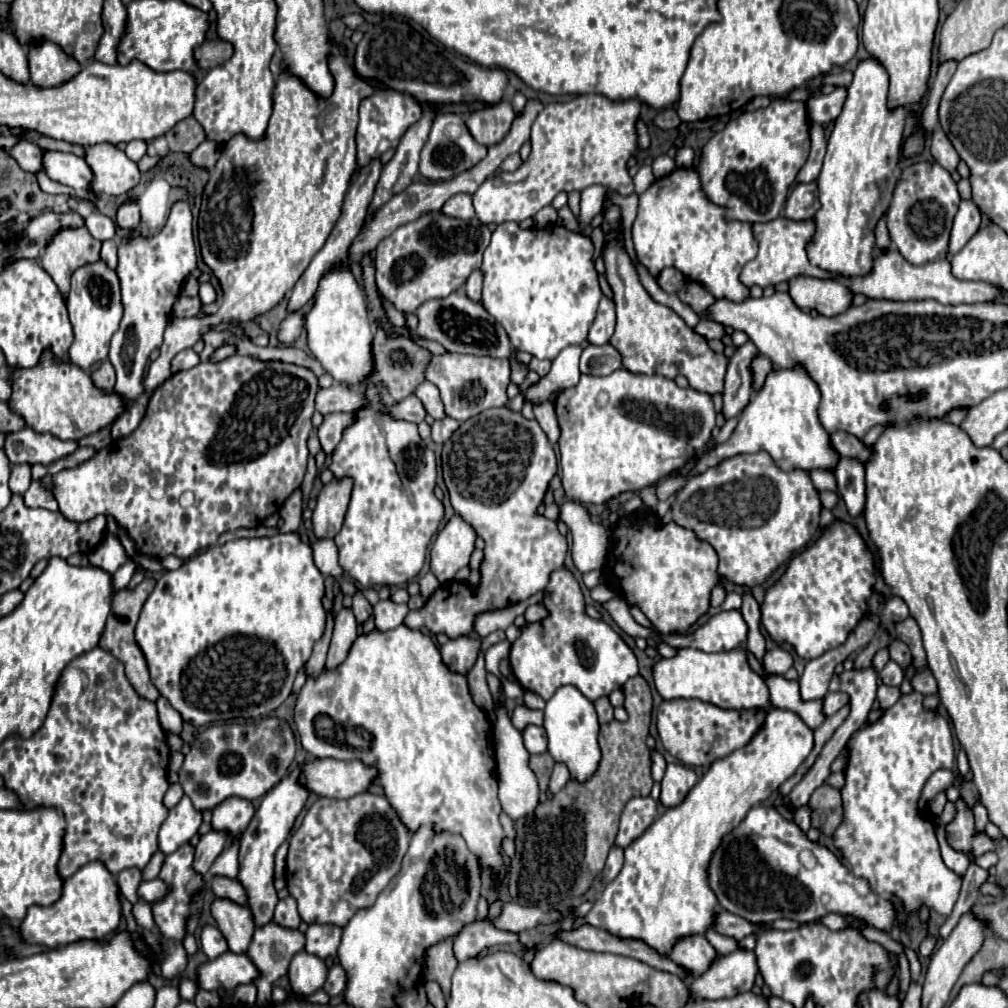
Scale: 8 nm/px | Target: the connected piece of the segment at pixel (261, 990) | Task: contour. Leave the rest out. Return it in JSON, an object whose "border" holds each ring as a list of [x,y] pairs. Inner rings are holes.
{"border":[[[268,923],[254,931],[246,955],[258,969],[258,977],[252,981],[258,987],[258,1001],[272,1001],[272,983],[286,975],[290,959],[304,949],[304,935],[300,931],[288,931],[286,927],[276,927]]]}

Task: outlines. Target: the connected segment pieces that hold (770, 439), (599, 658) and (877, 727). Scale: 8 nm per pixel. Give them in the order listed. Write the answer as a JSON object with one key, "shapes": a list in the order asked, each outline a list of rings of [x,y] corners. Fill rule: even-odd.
{"shapes":[[[[802,367],[788,369],[788,371],[780,371],[780,369],[772,371],[772,375],[768,375],[764,387],[752,395],[750,403],[742,411],[740,421],[738,421],[736,429],[732,431],[730,439],[722,445],[716,445],[710,453],[706,453],[702,459],[698,459],[696,465],[686,475],[676,475],[676,477],[670,477],[668,481],[664,481],[656,491],[658,499],[666,501],[670,495],[678,493],[690,477],[700,475],[706,469],[716,467],[724,459],[740,455],[740,453],[766,451],[782,471],[834,469],[840,461],[840,455],[834,451],[830,435],[824,431],[824,427],[818,421],[818,415],[816,415],[818,403],[820,403],[820,391]]],[[[562,567],[550,575],[546,593],[542,603],[550,611],[548,617],[536,623],[526,623],[510,651],[512,671],[524,689],[534,691],[548,701],[558,687],[574,685],[584,697],[596,701],[598,697],[608,697],[630,677],[638,675],[636,657],[622,637],[612,631],[608,623],[584,613],[582,591],[568,569]]],[[[914,691],[900,697],[896,705],[892,705],[876,723],[856,731],[850,737],[846,751],[848,761],[844,769],[844,785],[840,789],[844,819],[834,831],[834,847],[842,851],[842,857],[850,865],[852,873],[868,881],[872,893],[880,901],[890,901],[896,897],[906,913],[916,913],[918,907],[926,905],[936,913],[950,915],[958,899],[962,879],[942,861],[932,815],[924,815],[918,809],[922,787],[928,777],[938,769],[952,769],[954,765],[954,747],[948,721],[932,711],[924,711],[922,695]]]]}

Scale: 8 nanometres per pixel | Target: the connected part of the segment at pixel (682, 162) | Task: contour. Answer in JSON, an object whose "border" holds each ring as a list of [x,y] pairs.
{"border":[[[680,147],[680,149],[676,151],[674,161],[676,161],[678,167],[692,167],[692,161],[694,161],[694,149],[692,149],[692,147]]]}

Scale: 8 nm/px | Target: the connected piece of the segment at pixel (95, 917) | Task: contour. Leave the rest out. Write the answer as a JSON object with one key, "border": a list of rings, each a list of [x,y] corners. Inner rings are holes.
{"border":[[[88,863],[80,867],[72,877],[68,877],[62,885],[62,895],[50,907],[32,905],[22,919],[18,933],[28,945],[46,945],[58,947],[68,945],[76,939],[106,939],[116,933],[120,925],[122,909],[118,901],[118,885],[108,871],[104,871],[102,863]]]}

